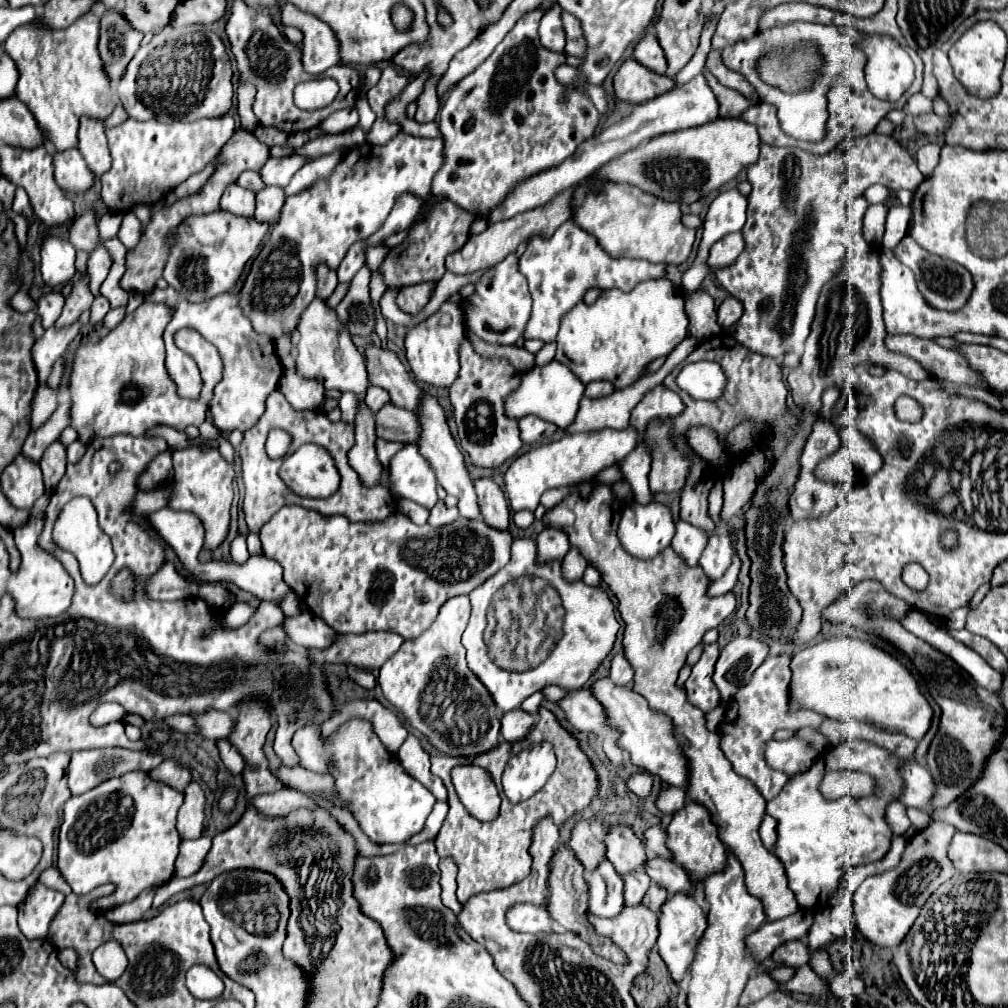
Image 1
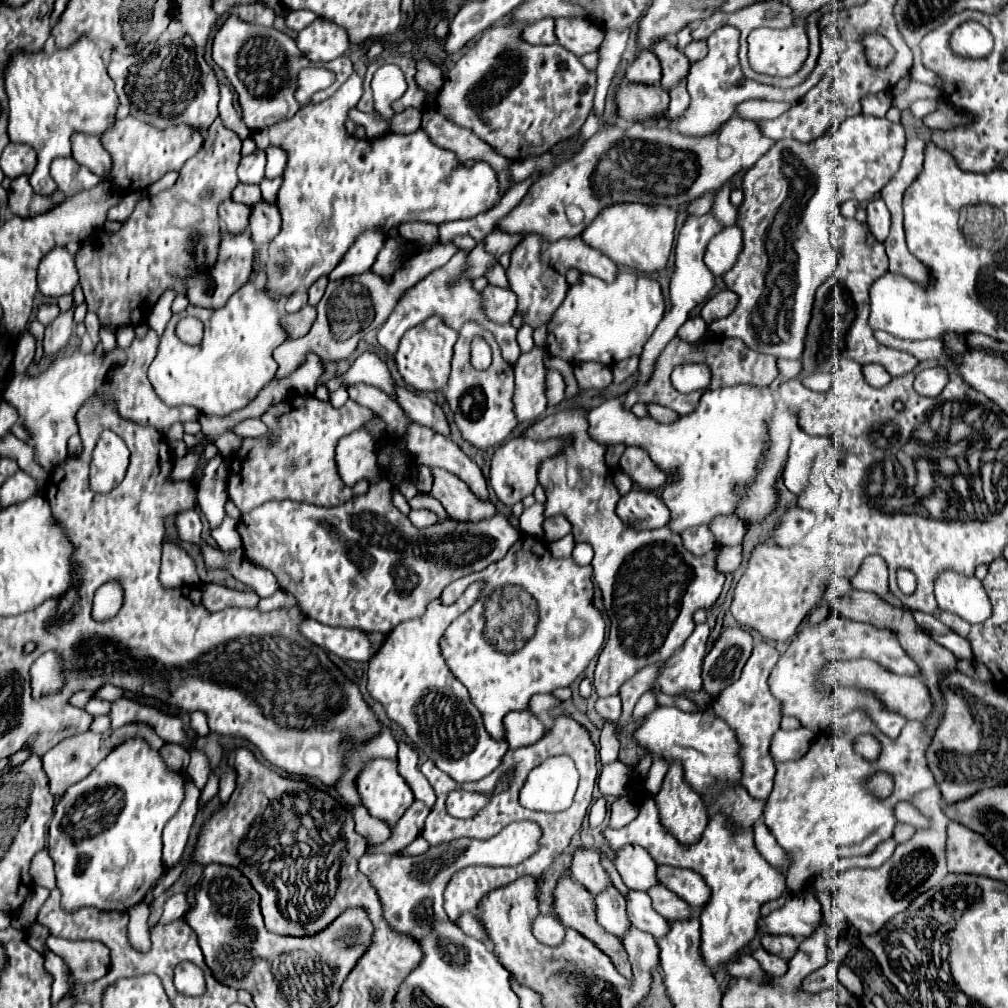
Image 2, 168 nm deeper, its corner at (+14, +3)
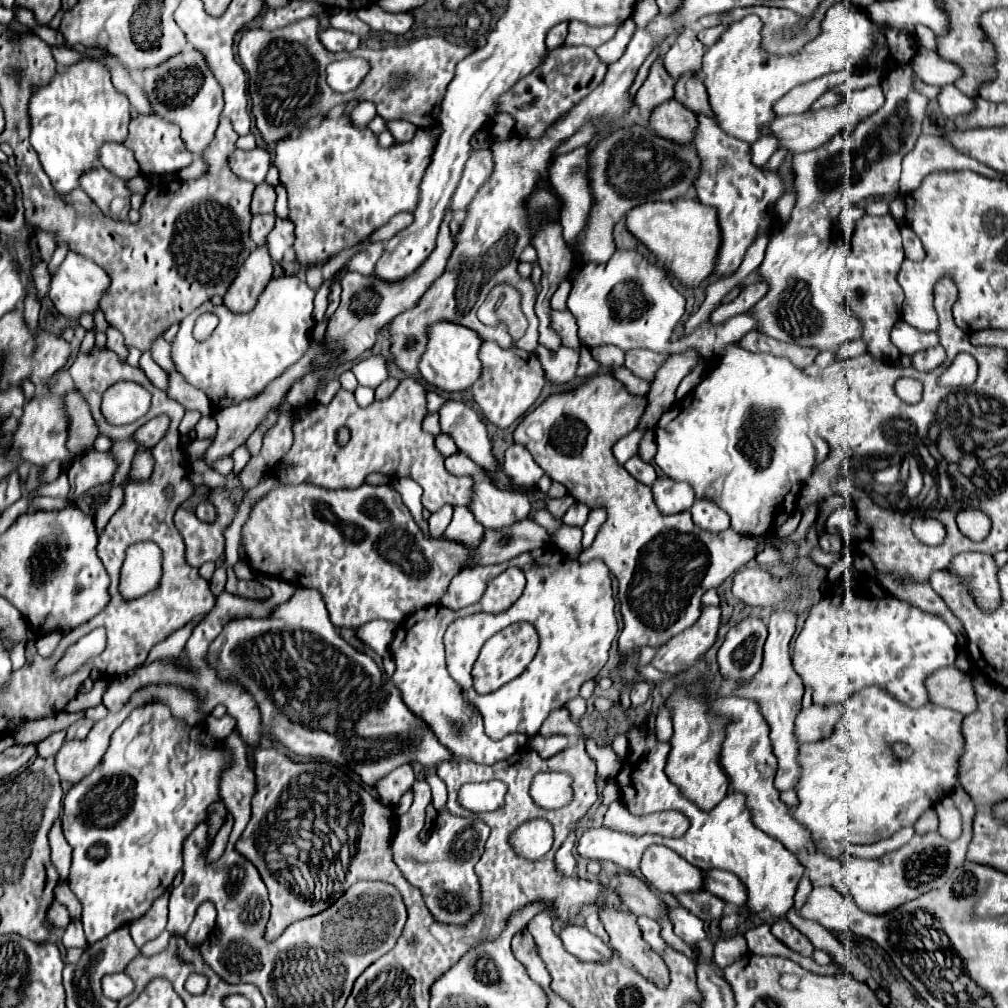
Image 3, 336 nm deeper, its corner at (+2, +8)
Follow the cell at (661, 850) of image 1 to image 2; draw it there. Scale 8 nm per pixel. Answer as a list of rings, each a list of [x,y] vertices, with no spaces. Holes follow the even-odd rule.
[[[646,798],[642,800],[640,814],[634,822],[620,830],[606,828],[604,836],[610,842],[612,852],[626,844],[638,844],[646,848],[654,862],[694,870],[706,880],[710,886],[710,900],[704,904],[700,914],[700,956],[714,976],[724,972],[724,966],[732,962],[736,954],[744,950],[756,936],[762,902],[774,900],[786,890],[784,876],[758,854],[752,840],[752,830],[740,830],[738,834],[732,834],[726,830],[724,816],[710,818],[698,844],[682,846],[660,826],[654,798]]]

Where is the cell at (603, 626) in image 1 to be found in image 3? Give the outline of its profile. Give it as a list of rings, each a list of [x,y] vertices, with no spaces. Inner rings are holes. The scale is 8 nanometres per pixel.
[[[552,543],[532,553],[522,553],[518,559],[510,559],[502,565],[474,565],[464,567],[450,581],[442,603],[476,603],[482,599],[486,583],[500,575],[510,565],[518,567],[526,577],[526,587],[518,603],[500,615],[478,613],[470,617],[456,619],[444,637],[446,661],[452,679],[462,687],[470,705],[478,709],[484,719],[484,733],[490,739],[502,739],[510,733],[524,733],[528,737],[540,731],[540,725],[550,715],[550,711],[564,707],[566,701],[580,693],[584,681],[594,679],[604,663],[608,661],[608,649],[618,633],[618,621],[614,615],[612,583],[608,569],[602,561],[590,561],[580,565],[576,559],[564,557],[554,549]],[[530,621],[540,635],[540,649],[526,671],[514,681],[502,685],[490,695],[478,695],[472,687],[470,671],[472,665],[486,643],[496,631],[508,627],[510,623]]]

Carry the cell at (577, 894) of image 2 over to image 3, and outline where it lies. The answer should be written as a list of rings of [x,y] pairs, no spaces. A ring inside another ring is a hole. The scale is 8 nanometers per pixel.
[[[598,911],[606,933],[610,935],[610,945],[616,949],[620,959],[634,967],[644,979],[658,987],[668,987],[670,973],[664,959],[652,951],[652,947],[642,939],[640,927],[636,925],[634,913],[628,911]]]

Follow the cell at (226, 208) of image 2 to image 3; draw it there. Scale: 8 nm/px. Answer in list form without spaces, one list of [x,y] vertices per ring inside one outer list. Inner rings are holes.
[[[260,215],[260,217],[252,217],[252,227],[250,227],[250,239],[256,245],[264,245],[268,233],[274,229],[274,215]]]

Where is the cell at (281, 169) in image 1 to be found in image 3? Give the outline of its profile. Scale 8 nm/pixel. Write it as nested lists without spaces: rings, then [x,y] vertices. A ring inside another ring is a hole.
[[[236,149],[228,155],[228,165],[234,175],[238,175],[244,181],[250,181],[254,185],[264,183],[264,177],[270,169],[270,153],[266,149],[250,149],[242,151]]]

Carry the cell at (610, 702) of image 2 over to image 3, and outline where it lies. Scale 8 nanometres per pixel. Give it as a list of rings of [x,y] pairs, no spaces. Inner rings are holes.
[[[638,681],[638,685],[632,689],[632,705],[642,705],[650,697],[654,689],[654,683],[650,681]]]

